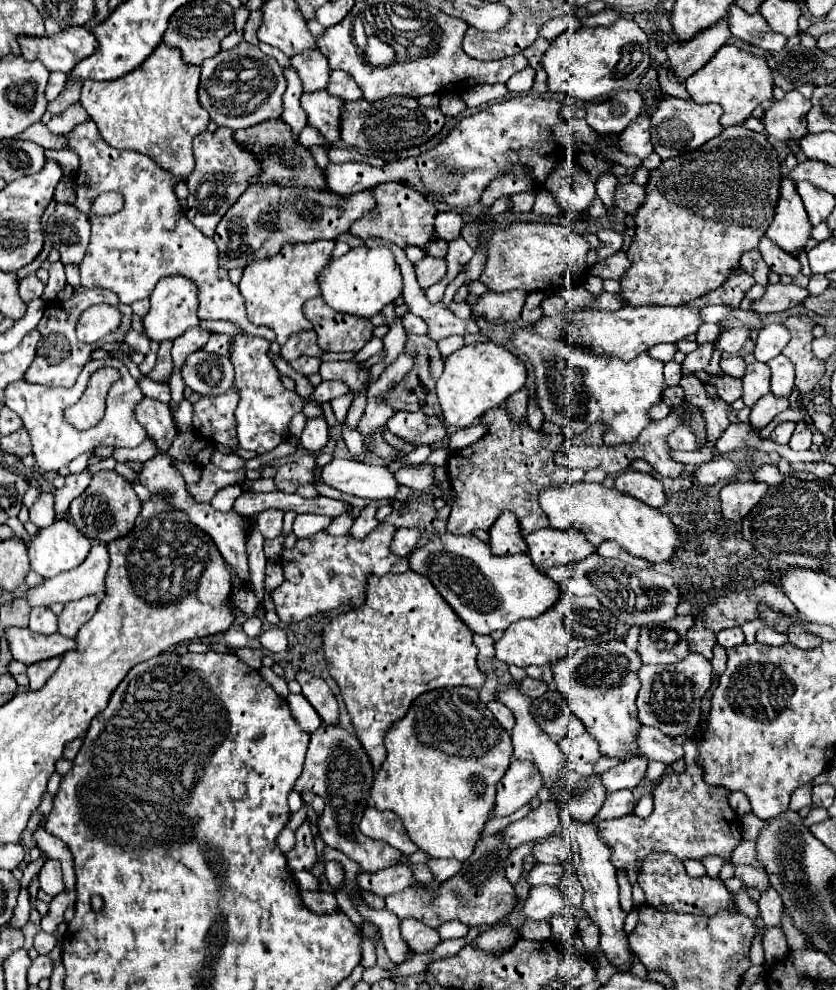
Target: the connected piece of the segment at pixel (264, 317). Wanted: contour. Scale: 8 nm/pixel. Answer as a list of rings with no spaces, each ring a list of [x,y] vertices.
[[[318,239],[312,243],[296,243],[292,247],[282,247],[280,255],[266,261],[250,263],[244,269],[240,281],[240,293],[246,299],[246,315],[254,325],[270,327],[276,333],[276,341],[284,345],[290,335],[312,329],[312,323],[304,317],[302,305],[320,295],[318,277],[332,259],[334,241]]]

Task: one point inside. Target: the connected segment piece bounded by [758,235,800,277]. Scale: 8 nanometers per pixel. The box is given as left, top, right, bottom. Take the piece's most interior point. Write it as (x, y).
(777, 259)

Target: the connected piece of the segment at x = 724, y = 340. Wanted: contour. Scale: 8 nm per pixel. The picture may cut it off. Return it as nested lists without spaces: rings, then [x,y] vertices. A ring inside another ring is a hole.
[[[734,327],[734,329],[730,329],[730,331],[726,331],[726,333],[720,335],[718,349],[722,353],[726,353],[726,355],[738,353],[744,347],[744,343],[746,343],[748,337],[750,337],[750,329],[748,327]]]

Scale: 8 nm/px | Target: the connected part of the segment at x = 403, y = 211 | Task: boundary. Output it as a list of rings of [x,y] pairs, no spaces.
[[[380,183],[376,187],[370,189],[376,201],[376,209],[374,215],[366,213],[362,219],[358,219],[352,227],[350,233],[358,239],[372,239],[378,237],[382,241],[390,241],[396,243],[398,247],[406,247],[406,245],[416,245],[420,249],[426,251],[428,243],[436,239],[436,231],[434,231],[434,217],[438,215],[438,209],[434,207],[434,203],[430,203],[422,193],[402,185],[402,183]]]

